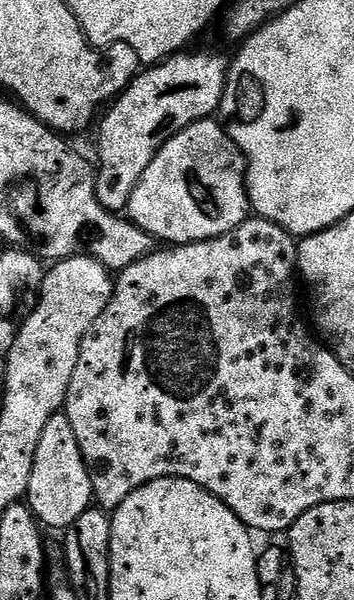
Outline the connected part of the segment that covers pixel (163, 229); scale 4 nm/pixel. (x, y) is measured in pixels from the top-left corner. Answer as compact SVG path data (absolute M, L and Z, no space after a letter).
M207 119L184 127L184 131L164 143L164 147L156 155L156 159L148 163L148 171L140 175L140 183L136 183L132 191L128 217L150 237L176 246L224 235L240 227L240 223L246 221L250 212L250 197L246 194L246 157L226 133L225 124Z

